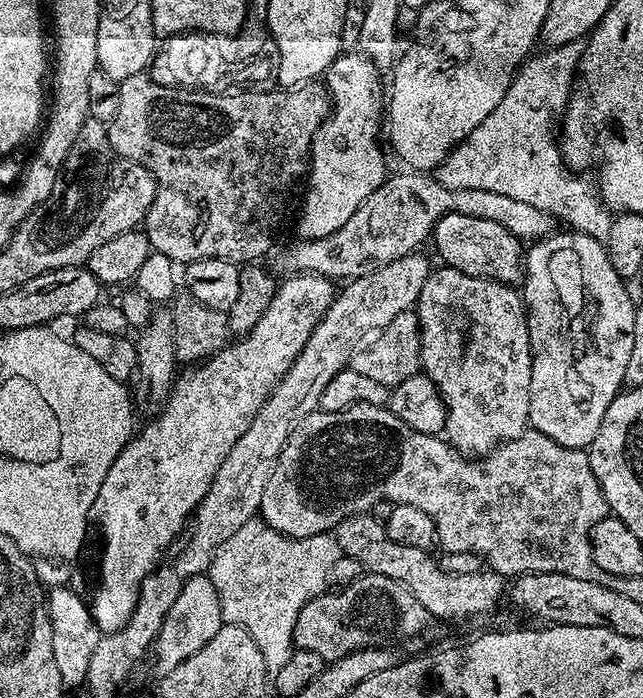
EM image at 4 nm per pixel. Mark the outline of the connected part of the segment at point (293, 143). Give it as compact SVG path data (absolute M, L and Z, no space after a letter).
M148 74L131 76L119 81L120 93L118 94L118 114L114 114L111 124L108 125L110 146L122 158L138 162L150 175L156 179L156 193L154 202L150 206L148 215L144 217L143 231L148 233L148 241L152 243L153 252L166 254L177 265L187 266L194 260L202 258L218 258L229 260L237 266L249 262L259 261L259 256L264 256L272 248L272 235L276 232L276 223L280 220L280 192L284 192L296 179L303 177L308 171L312 154L312 143L316 132L323 126L324 119L330 111L330 97L327 87L320 82L309 82L295 86L277 87L277 92L270 90L236 90L231 94L217 94L209 90L189 90L175 87L160 86L151 80Z

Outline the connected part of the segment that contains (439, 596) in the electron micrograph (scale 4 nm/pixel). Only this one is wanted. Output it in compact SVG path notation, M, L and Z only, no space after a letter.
M357 514L346 518L334 529L334 535L343 555L358 558L360 565L368 572L394 578L422 606L426 606L429 617L441 616L444 620L464 620L467 616L484 616L492 612L506 596L505 577L491 570L474 574L446 574L439 566L432 552L414 550L414 546L402 546L386 534L383 523L372 514Z

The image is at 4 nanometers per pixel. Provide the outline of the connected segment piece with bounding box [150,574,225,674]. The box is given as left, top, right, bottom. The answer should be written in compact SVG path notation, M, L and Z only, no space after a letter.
M191 576L182 586L182 594L174 598L174 606L170 606L170 614L162 622L162 630L156 635L156 641L150 649L151 659L156 659L157 673L163 674L174 670L190 654L198 654L214 634L225 625L222 618L222 602L218 600L218 590L214 590L214 582L207 576Z

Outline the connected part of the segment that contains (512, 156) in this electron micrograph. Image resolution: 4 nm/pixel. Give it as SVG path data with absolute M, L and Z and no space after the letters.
M575 40L566 46L558 46L541 51L541 56L533 55L520 65L520 71L512 79L506 90L506 98L490 110L486 122L478 126L463 142L445 158L434 175L447 188L458 190L494 190L498 194L516 196L518 202L538 206L556 217L561 225L573 232L581 232L590 238L607 241L612 225L613 213L600 198L597 185L587 180L587 175L573 174L566 167L558 143L558 121L568 107L568 97L572 95L574 81L578 76L580 59L584 53L584 40Z

